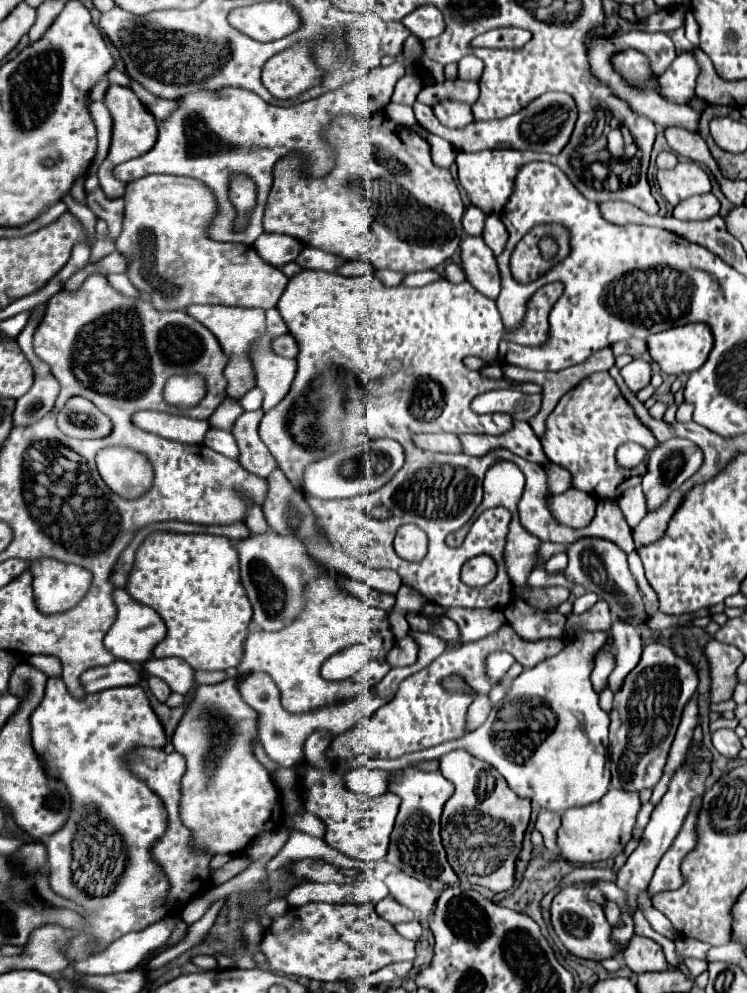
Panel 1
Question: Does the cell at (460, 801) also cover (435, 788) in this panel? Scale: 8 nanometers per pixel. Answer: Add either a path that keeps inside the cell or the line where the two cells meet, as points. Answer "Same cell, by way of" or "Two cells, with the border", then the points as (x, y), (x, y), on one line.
Two cells, with the border (417, 768), (423, 772), (436, 772), (440, 770), (441, 774), (449, 782), (453, 783), (454, 792), (445, 804), (440, 822)

